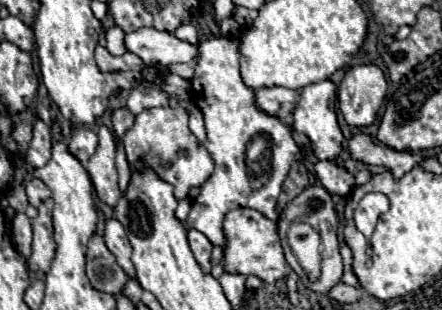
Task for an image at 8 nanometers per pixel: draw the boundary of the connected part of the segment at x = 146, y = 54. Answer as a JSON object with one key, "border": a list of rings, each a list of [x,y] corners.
{"border":[[[140,28],[126,34],[126,48],[142,58],[146,66],[162,68],[174,62],[192,62],[196,56],[196,46],[178,40],[170,32],[158,32],[156,28]]]}

